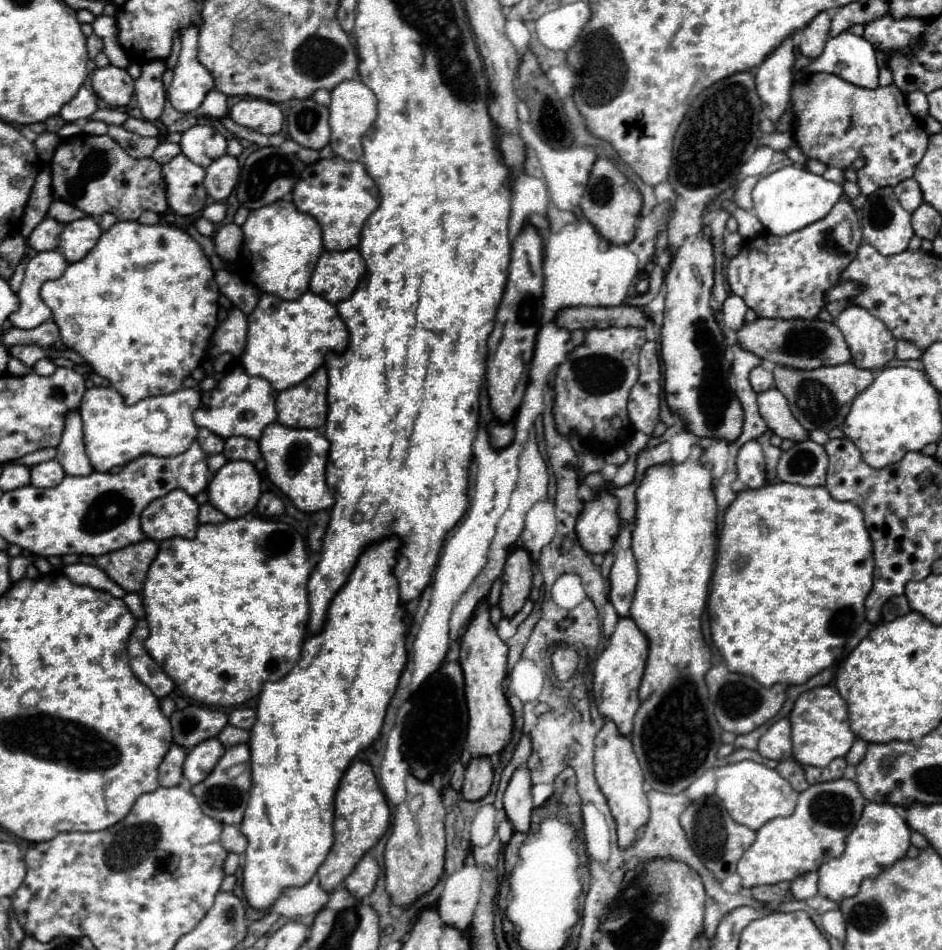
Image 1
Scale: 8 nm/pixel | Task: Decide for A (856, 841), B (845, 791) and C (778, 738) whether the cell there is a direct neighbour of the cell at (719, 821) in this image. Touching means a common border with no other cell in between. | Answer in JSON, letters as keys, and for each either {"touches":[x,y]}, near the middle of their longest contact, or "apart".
{"A":"apart","B":{"touches":[748,847]},"C":"apart"}

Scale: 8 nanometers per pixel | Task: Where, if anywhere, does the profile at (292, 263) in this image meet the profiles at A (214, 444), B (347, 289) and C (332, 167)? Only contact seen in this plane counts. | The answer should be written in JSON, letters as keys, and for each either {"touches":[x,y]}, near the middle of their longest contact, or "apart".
{"A":"apart","B":{"touches":[313,269]},"C":{"touches":[313,217]}}

